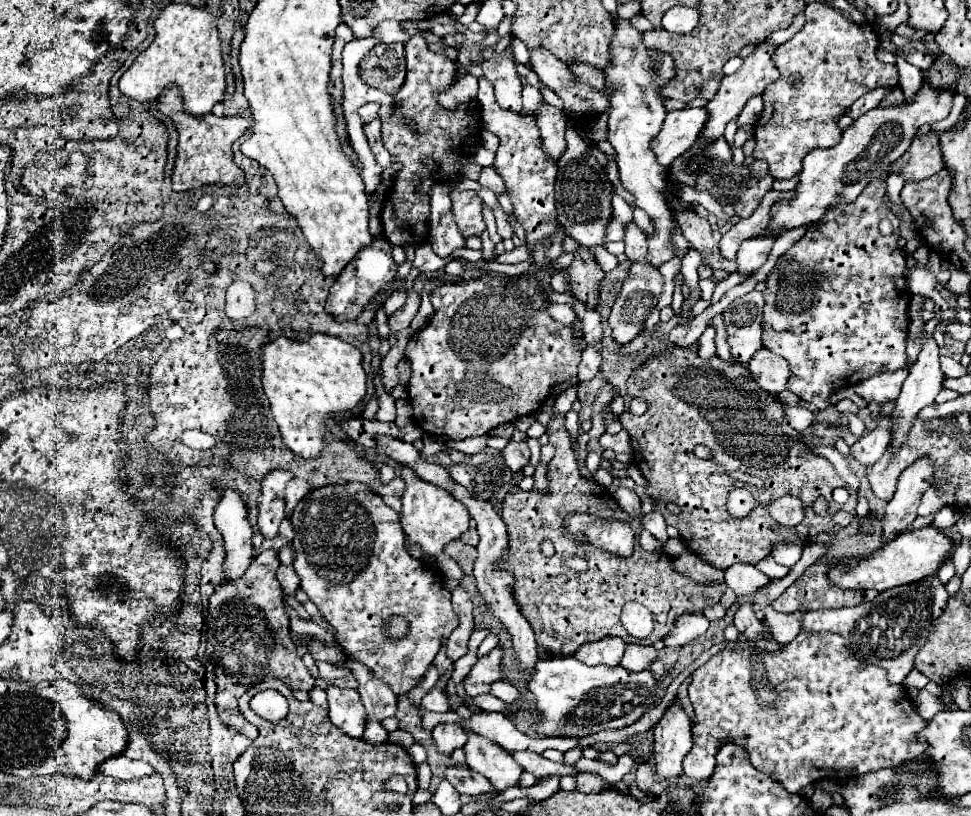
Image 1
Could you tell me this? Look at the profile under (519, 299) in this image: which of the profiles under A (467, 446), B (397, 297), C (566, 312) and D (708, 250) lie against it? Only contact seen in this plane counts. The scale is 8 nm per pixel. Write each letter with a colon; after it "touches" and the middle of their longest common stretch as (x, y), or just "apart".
A: touches (466, 437)
B: apart
C: touches (556, 319)
D: apart

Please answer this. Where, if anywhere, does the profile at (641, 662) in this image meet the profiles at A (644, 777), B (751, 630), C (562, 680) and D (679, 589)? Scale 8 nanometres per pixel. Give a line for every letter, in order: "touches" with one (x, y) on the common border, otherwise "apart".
A: apart
B: apart
C: touches (632, 671)
D: touches (644, 644)

